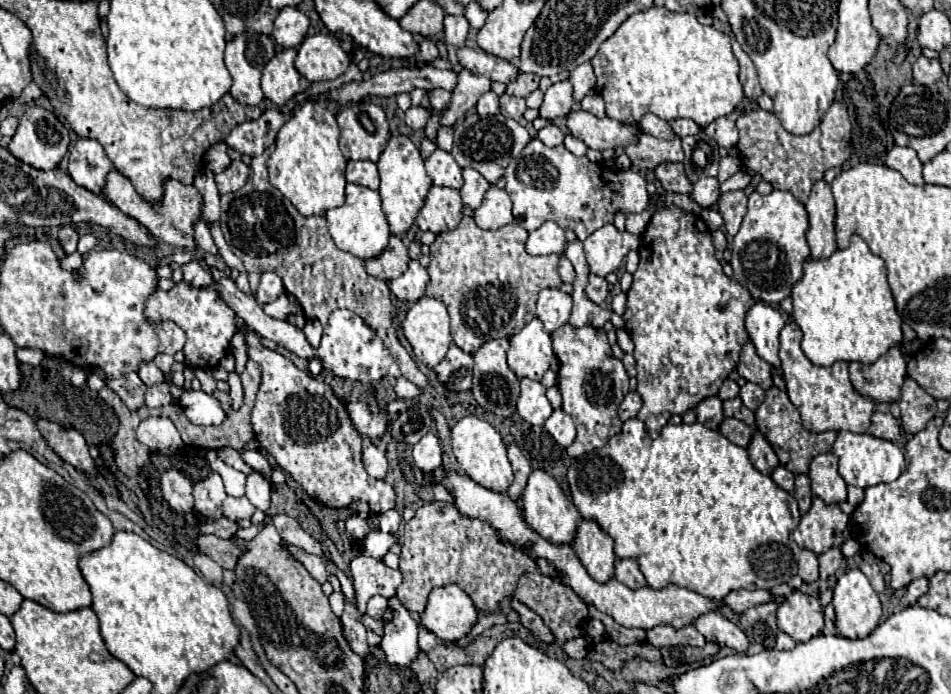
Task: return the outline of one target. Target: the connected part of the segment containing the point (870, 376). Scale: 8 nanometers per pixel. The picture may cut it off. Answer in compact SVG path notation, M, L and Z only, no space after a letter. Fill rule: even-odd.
M898 346L890 348L886 354L882 354L874 364L860 364L860 362L850 362L850 382L854 390L860 396L872 398L876 404L890 404L900 398L900 388L906 378L906 360L900 352Z

